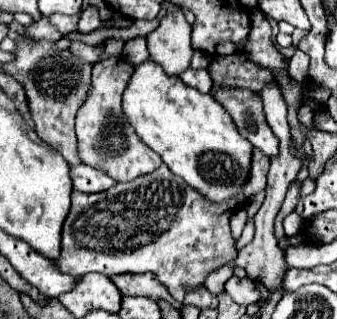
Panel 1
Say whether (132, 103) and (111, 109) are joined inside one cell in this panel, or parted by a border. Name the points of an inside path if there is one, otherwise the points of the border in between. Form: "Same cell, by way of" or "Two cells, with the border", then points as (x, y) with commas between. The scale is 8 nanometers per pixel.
Two cells, with the border (133, 67), (131, 80), (122, 96), (122, 108), (128, 122), (133, 126), (136, 134), (143, 140), (143, 143), (146, 143), (153, 151), (157, 152)

